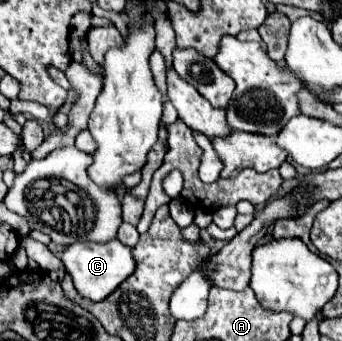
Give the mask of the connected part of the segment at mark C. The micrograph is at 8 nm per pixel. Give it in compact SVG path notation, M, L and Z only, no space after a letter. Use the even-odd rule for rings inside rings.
M112 239L108 243L92 243L92 241L74 243L64 249L62 263L66 271L72 275L74 287L80 291L80 295L92 301L106 299L136 269L136 261L132 261L132 249L120 243L118 239Z

